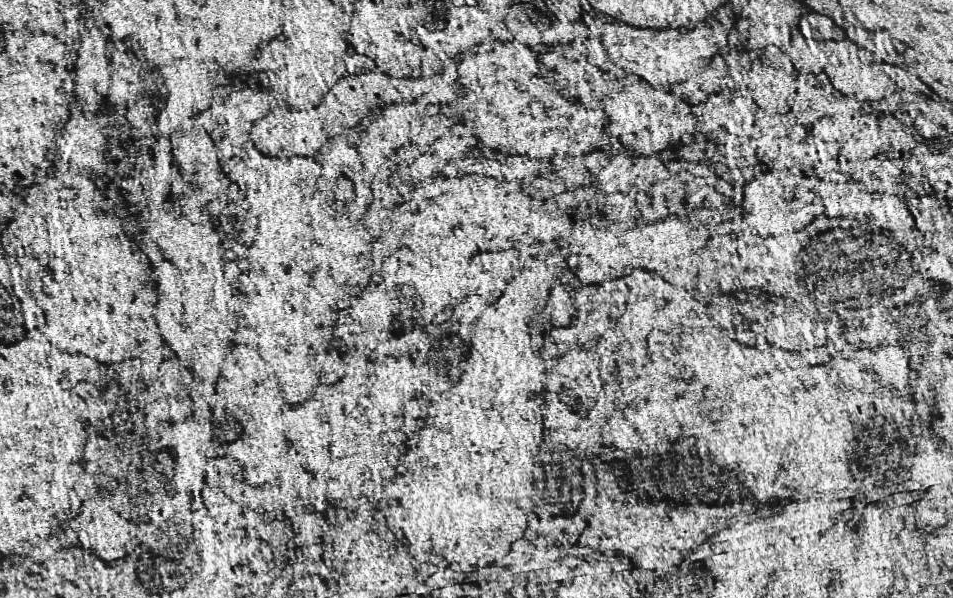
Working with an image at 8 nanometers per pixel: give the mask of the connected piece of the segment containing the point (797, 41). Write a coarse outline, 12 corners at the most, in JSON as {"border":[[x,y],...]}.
{"border":[[793,36],[787,54],[795,68],[819,74],[825,56],[819,42]]}

